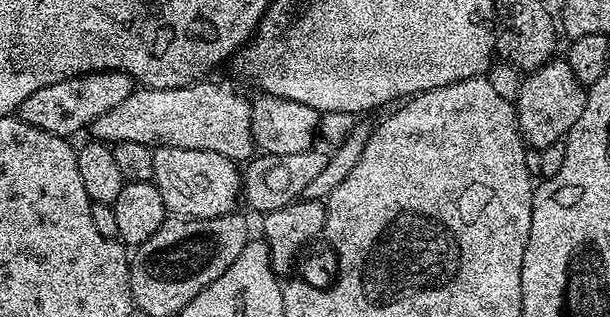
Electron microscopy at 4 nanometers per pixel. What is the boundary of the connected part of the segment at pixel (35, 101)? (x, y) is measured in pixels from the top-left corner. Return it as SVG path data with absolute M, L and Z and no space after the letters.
M92 71L90 75L78 75L65 81L57 81L57 85L45 85L45 89L37 89L37 93L29 93L19 106L18 118L37 129L45 129L45 133L72 137L78 131L86 132L101 113L109 113L113 105L121 105L125 97L129 97L137 89L134 79L123 71Z

